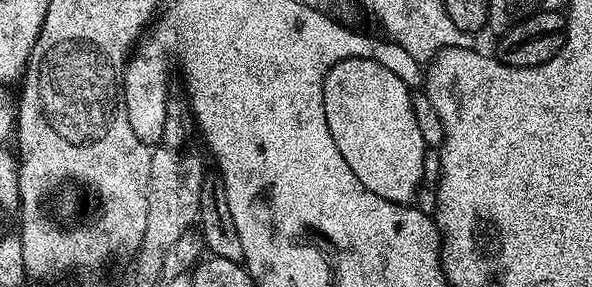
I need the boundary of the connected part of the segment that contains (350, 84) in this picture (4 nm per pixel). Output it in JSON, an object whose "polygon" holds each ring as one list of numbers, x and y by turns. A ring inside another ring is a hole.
{"polygon":[[362,57,346,58,346,60,340,61,329,69,323,81,323,111,327,121,327,128,330,129,330,135,334,138,334,143,338,146,338,151,341,153,343,160,346,161,346,165,348,165,351,172,358,177,358,181,362,183,365,189,378,197,382,197,384,200,389,200,392,203,399,203,401,205,411,204,415,200,413,198,418,191,418,187,424,175,424,157,426,155,424,133,420,127,414,109,410,91,411,88,409,87,409,84,404,83,396,72,386,69,380,62]]}

